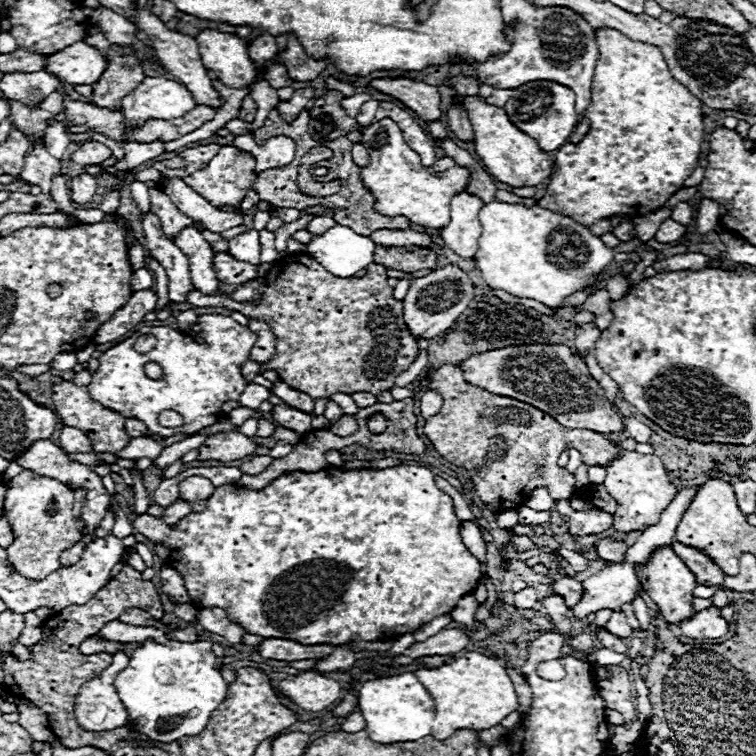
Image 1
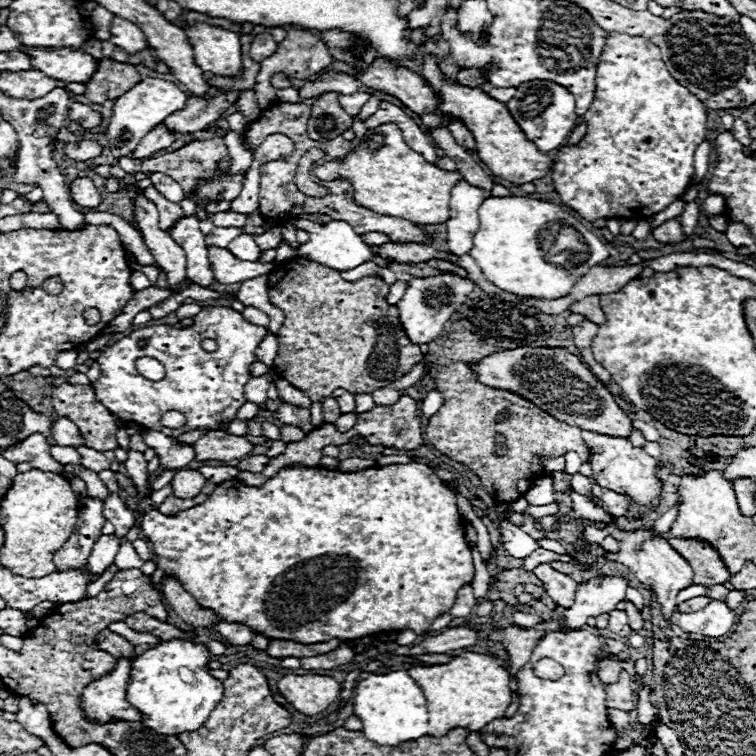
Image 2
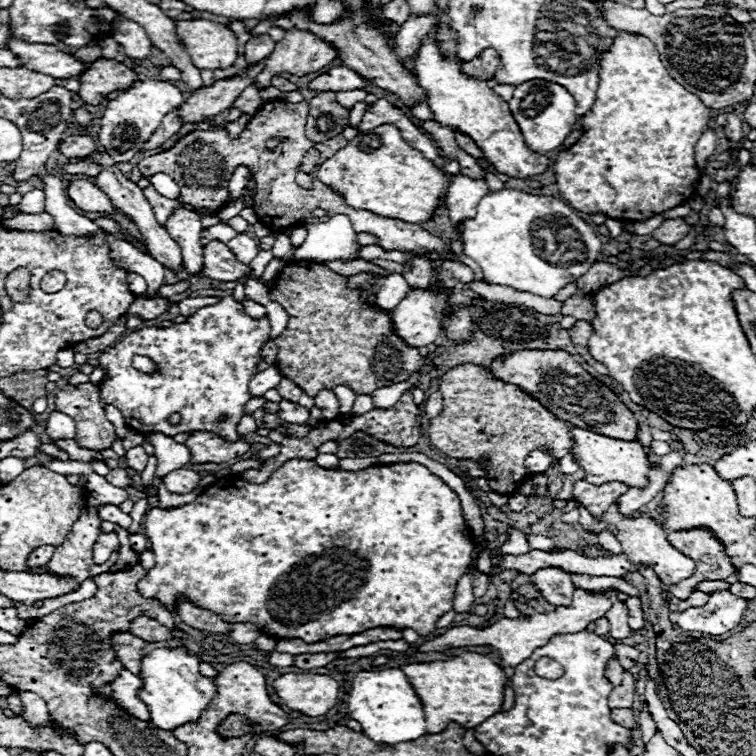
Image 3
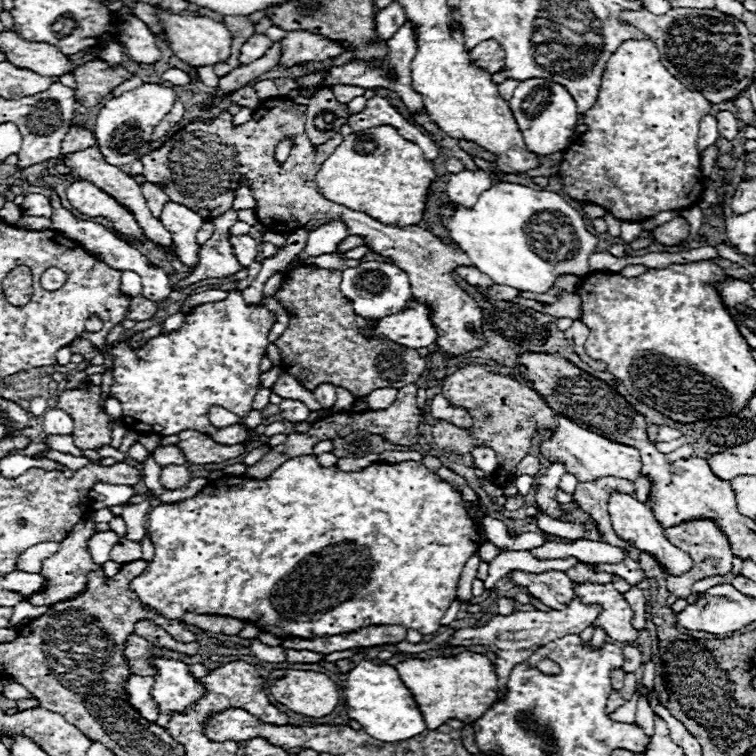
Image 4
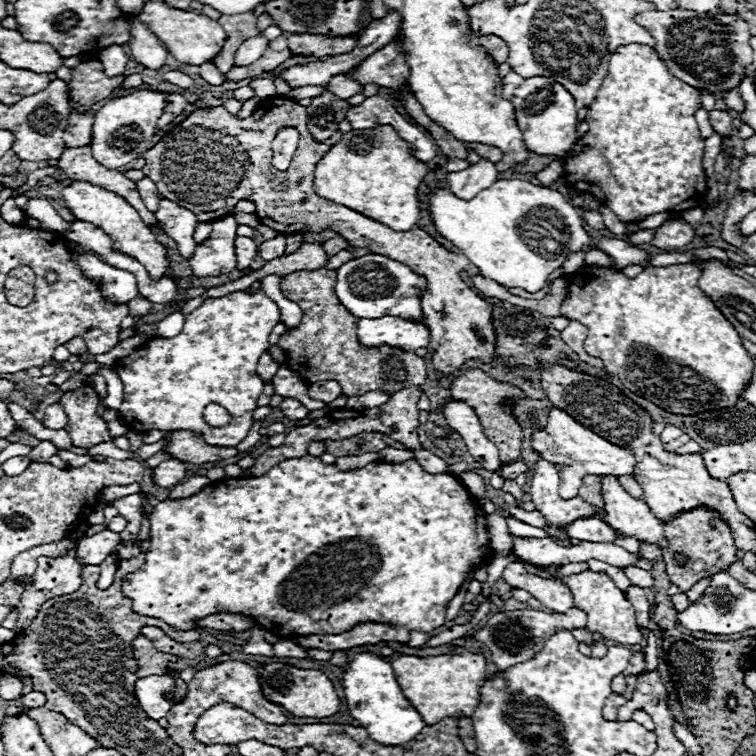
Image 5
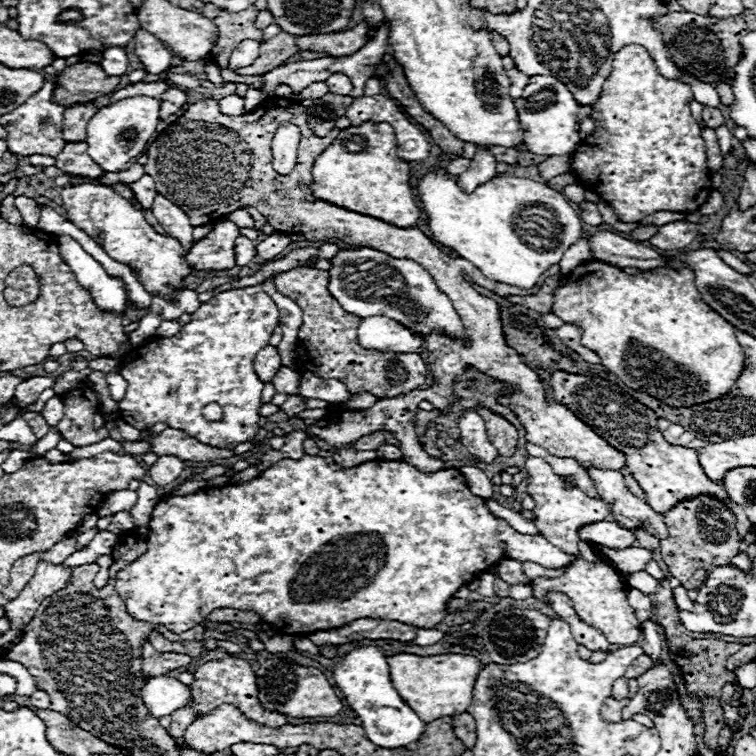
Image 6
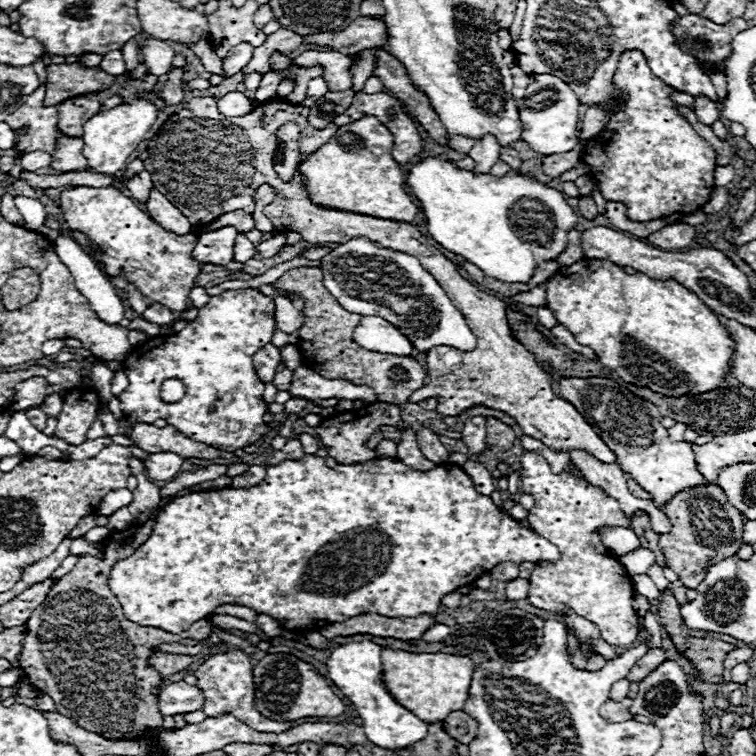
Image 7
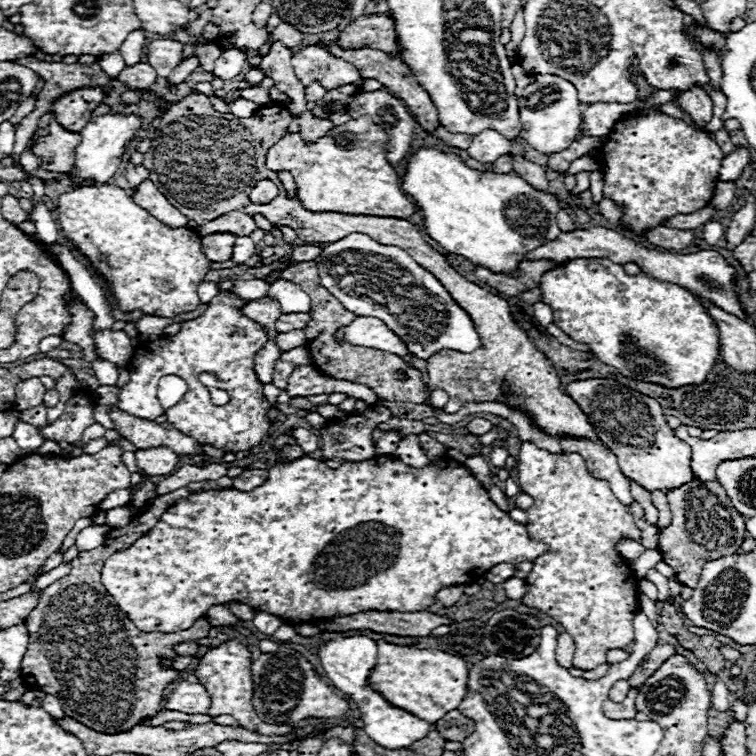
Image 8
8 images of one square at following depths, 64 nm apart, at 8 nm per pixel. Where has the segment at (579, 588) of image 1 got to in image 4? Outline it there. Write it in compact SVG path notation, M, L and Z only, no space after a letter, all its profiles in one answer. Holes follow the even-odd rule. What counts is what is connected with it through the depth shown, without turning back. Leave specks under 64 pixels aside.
M514 570L510 572L510 578L516 586L526 586L534 598L538 598L542 604L554 610L568 606L574 598L572 582L566 576L566 572L550 570L550 572L540 572L540 574L528 574L528 572Z

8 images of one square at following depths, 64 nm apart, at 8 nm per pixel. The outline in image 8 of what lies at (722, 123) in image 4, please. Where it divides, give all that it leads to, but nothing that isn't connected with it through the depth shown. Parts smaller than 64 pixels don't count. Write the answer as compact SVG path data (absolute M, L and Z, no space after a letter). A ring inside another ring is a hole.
M702 88L680 92L680 98L676 102L694 118L696 124L704 126L706 122L712 120L712 108L714 106L712 106L710 96Z

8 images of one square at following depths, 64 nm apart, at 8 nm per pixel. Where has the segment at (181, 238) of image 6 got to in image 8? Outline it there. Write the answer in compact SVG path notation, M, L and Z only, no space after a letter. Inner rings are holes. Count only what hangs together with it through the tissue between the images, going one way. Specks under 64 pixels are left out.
M150 180L142 182L138 186L138 192L132 198L138 206L144 206L144 210L154 214L154 218L164 222L166 226L170 226L170 228L186 228L188 226L188 218L178 208L174 208Z

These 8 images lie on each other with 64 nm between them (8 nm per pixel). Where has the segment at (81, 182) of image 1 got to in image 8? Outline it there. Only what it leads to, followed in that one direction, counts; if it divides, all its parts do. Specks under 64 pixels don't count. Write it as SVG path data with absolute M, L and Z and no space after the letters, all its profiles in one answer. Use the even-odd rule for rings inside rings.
M100 184L64 192L58 200L58 222L68 242L92 262L90 266L94 272L110 286L122 312L142 310L144 314L164 314L164 318L174 318L184 312L192 312L200 304L196 288L210 270L210 262L206 262L200 252L200 236L190 228L164 226L140 208L122 188Z

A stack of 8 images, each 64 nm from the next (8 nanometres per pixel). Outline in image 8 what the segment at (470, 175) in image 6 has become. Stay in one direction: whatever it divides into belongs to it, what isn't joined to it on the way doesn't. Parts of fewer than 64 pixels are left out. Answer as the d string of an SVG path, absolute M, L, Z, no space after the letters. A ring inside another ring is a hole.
M484 130L474 136L468 148L468 156L486 164L486 162L494 162L496 158L508 154L510 150L512 150L510 140L506 140L502 134L496 134L494 130Z

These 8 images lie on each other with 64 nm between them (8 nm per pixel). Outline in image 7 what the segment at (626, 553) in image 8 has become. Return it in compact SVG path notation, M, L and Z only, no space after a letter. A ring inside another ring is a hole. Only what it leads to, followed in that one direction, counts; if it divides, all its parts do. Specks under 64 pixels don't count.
M622 526L600 528L600 538L604 546L614 554L624 554L624 550L634 550L636 546L640 546L638 536L630 528L622 528Z

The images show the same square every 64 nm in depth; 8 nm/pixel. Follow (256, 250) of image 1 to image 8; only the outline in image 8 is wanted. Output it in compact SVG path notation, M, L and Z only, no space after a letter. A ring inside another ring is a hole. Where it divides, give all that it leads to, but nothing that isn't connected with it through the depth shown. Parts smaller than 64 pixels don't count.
M238 236L236 244L234 244L234 252L232 252L232 262L234 264L244 264L254 254L256 254L254 242L248 236Z

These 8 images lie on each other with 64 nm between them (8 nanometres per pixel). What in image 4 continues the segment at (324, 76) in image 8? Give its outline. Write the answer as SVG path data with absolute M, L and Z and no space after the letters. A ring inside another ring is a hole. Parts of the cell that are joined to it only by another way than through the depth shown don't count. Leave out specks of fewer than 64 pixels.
M334 86L332 92L336 94L336 100L340 100L342 104L348 104L352 98L356 96L364 96L364 88L358 88L358 86Z

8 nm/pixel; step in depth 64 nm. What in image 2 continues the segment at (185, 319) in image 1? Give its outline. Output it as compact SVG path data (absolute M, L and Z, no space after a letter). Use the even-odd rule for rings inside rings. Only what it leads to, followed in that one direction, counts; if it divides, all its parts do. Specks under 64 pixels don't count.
M182 304L182 306L176 310L178 320L184 320L184 318L194 318L194 316L200 312L200 306L202 306L202 304Z

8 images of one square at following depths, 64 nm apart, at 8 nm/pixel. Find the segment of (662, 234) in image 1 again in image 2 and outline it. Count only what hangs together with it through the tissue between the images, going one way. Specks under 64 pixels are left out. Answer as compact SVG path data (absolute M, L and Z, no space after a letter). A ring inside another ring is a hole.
M668 220L664 222L662 226L658 226L652 236L658 240L658 242L666 242L666 244L672 244L672 242L682 242L684 240L684 232L682 232L682 224L676 222L676 220Z

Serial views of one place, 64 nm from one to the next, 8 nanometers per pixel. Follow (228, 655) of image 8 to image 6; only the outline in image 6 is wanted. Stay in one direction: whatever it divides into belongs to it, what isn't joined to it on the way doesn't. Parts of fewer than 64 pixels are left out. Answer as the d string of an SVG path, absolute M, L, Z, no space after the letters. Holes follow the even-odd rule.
M226 658L226 660L214 660L214 662L206 662L202 664L196 672L194 672L194 682L190 684L190 692L192 692L192 702L184 708L178 708L172 716L172 724L168 728L168 734L178 742L178 744L184 744L184 730L194 722L196 718L196 712L208 712L208 710L214 710L216 706L228 702L228 704L234 704L238 706L238 710L242 714L248 714L248 718L264 724L264 726L284 726L288 724L286 722L286 716L276 712L276 710L264 710L264 706L260 704L258 700L258 684L256 684L256 674L252 670L252 666L242 660L242 658Z

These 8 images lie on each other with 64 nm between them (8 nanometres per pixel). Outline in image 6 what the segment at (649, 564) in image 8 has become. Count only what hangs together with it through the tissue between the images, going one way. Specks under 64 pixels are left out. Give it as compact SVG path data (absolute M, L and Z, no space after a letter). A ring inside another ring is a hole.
M596 544L592 548L596 548L602 554L604 560L608 560L612 566L616 566L624 574L632 574L632 572L638 572L638 570L644 570L646 562L652 560L652 554L648 550L644 550L644 548L618 550L618 548L602 546L602 544Z

